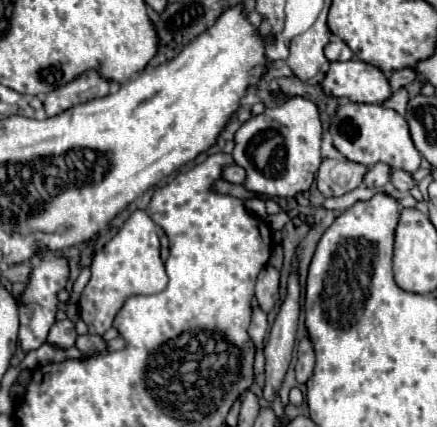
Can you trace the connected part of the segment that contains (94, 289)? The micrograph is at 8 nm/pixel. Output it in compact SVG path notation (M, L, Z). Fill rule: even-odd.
M135 209L117 235L93 257L91 281L81 293L79 315L87 323L89 333L103 335L123 307L125 299L133 293L159 293L167 285L165 265L159 257L159 237L157 227L143 209Z

